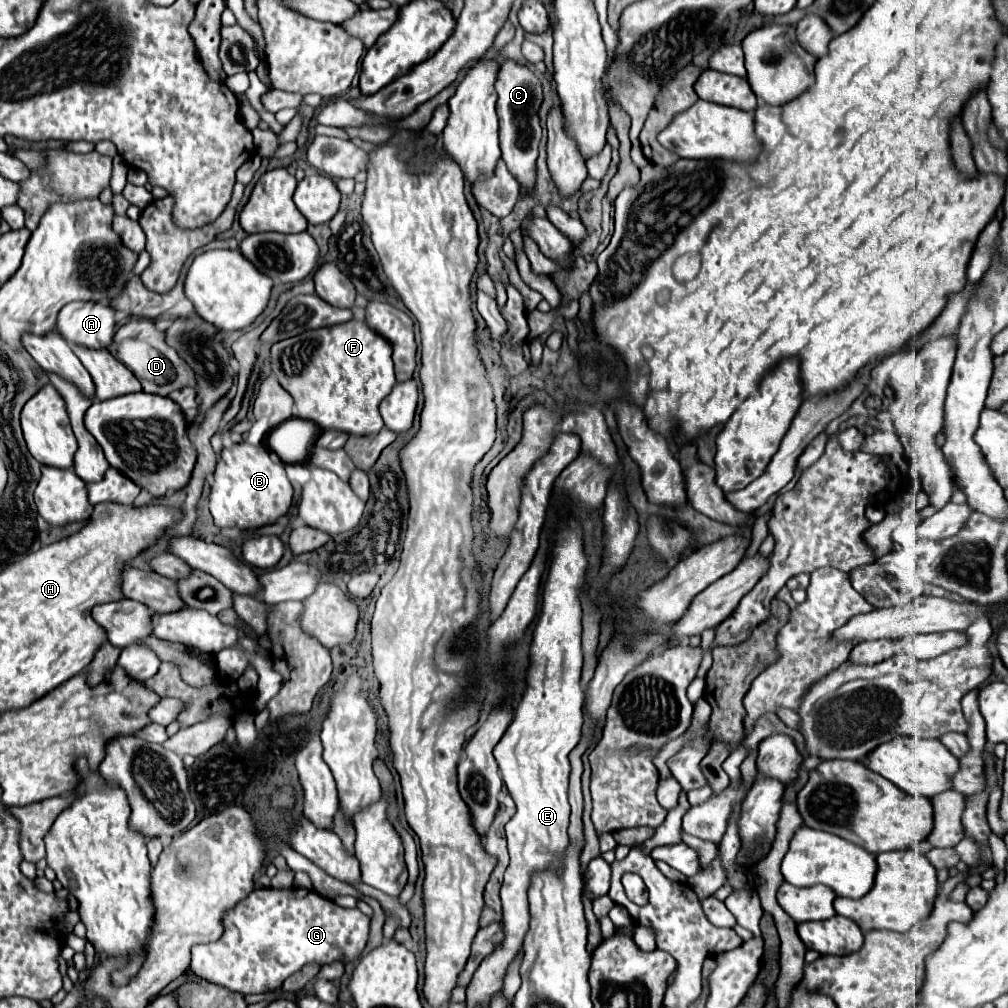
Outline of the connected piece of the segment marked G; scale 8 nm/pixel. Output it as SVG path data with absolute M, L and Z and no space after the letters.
M306 888L252 890L224 920L224 934L216 942L192 948L190 970L218 986L240 994L278 990L302 966L316 962L356 962L370 936L370 916L358 908L342 908L330 898Z

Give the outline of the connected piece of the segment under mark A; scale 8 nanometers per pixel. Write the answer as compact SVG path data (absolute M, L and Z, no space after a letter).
M70 302L58 314L56 332L70 344L102 350L114 338L114 310L98 302Z

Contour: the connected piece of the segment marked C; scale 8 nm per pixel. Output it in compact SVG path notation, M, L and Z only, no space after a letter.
M502 60L502 70L498 70L496 92L498 92L496 112L500 118L502 160L518 180L522 194L526 194L532 190L536 182L536 158L538 158L538 144L542 138L538 118L538 110L542 104L542 82L534 76L534 72L528 66L522 66L514 60Z

